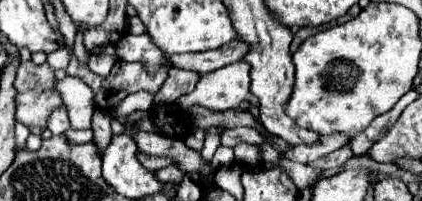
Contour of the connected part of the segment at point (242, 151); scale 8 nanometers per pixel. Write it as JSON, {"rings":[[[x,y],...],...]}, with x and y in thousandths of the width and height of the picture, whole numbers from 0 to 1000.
{"rings":[[[571,711],[557,731],[557,791],[581,821],[609,821],[609,811],[618,811],[618,741],[604,721]]]}

